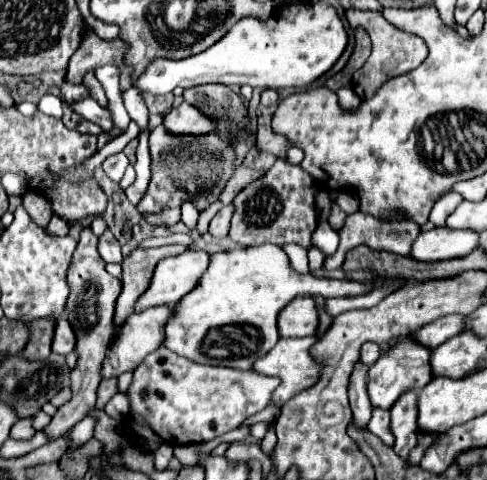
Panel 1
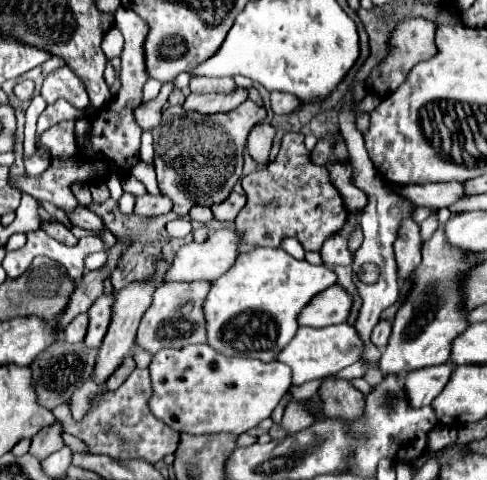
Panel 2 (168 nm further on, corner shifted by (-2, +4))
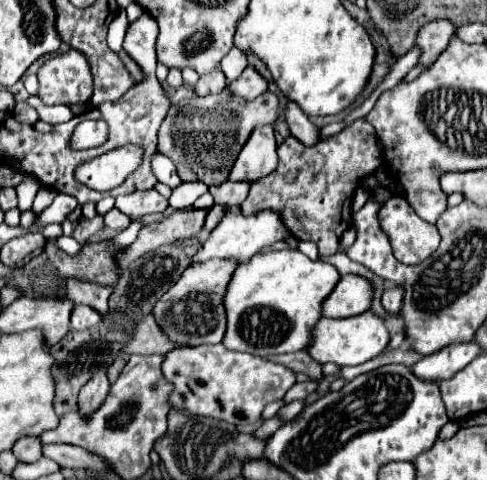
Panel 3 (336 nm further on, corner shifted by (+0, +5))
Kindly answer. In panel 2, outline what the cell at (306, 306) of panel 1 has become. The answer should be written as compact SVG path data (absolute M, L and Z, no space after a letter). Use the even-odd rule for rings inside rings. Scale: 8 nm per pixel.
M339 284L323 290L309 302L309 306L299 314L301 326L323 328L331 324L341 324L349 318L353 306L353 296Z

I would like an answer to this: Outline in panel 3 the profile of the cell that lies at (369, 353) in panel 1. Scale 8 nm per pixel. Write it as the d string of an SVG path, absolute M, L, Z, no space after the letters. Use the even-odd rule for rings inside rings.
M391 287L391 289L387 289L385 293L383 293L383 297L381 297L381 305L383 305L383 309L387 311L387 313L399 313L399 309L401 309L401 297L403 297L403 293L401 293L401 289L395 289L395 287Z

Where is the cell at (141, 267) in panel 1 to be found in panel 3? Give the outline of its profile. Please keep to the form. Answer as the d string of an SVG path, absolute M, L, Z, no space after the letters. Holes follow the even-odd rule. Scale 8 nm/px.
M103 367L81 387L81 393L79 393L81 413L91 413L93 409L97 409L97 405L107 397L107 391L109 391L107 367Z

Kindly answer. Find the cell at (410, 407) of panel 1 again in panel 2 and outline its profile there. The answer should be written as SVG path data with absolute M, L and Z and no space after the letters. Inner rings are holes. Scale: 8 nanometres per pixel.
M451 360L439 366L423 368L423 370L411 370L405 380L409 404L415 408L431 404L449 382L453 370L455 370L455 364Z

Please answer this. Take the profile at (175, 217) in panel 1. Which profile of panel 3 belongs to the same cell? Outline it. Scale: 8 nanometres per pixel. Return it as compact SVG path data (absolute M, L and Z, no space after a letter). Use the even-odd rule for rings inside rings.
M149 189L149 191L133 191L129 195L119 195L115 207L121 209L131 219L137 219L151 213L163 213L169 207L169 203L155 189Z

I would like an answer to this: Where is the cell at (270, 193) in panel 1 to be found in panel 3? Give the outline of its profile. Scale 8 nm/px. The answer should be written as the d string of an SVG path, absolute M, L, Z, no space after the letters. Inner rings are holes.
M361 117L341 133L319 141L313 147L307 147L289 135L277 147L277 155L279 167L251 185L249 197L241 203L243 215L275 211L293 237L313 241L319 247L321 257L333 255L341 233L353 225L351 199L359 181L381 165L381 151L375 141L373 125Z

